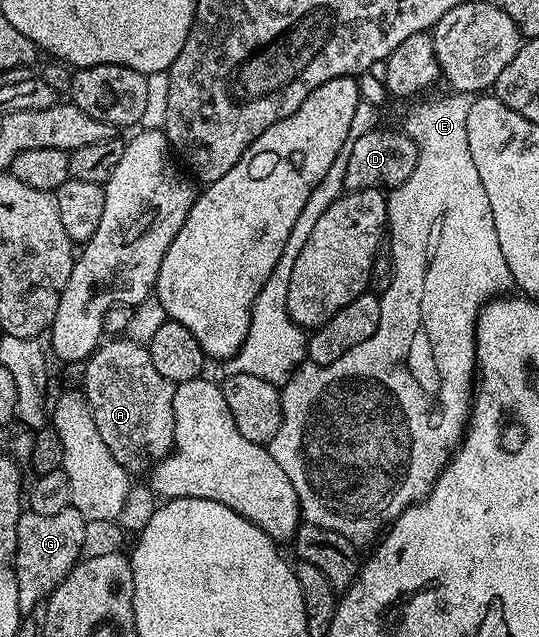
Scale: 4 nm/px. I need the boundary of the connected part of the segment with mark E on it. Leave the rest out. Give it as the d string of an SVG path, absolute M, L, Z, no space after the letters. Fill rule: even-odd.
M469 94L448 95L443 97L442 100L433 100L430 104L415 105L410 110L409 117L406 118L405 125L403 125L405 135L417 145L417 165L415 166L415 170L411 170L409 177L399 187L392 189L387 196L387 243L391 250L391 258L393 259L393 277L391 278L391 286L387 286L387 290L380 293L379 330L375 330L375 334L371 334L371 338L367 338L367 342L359 342L359 346L354 346L352 350L347 350L347 354L343 354L343 358L339 358L339 362L331 362L330 364L311 364L306 362L301 367L295 369L293 377L280 389L282 422L278 433L275 434L273 440L267 445L270 454L275 458L275 462L279 462L279 466L283 466L283 474L287 474L291 486L295 486L295 494L299 498L299 506L301 507L301 515L304 523L314 524L315 526L327 526L327 530L335 530L335 534L343 534L343 538L347 538L352 544L358 546L364 546L364 544L369 543L369 545L372 545L386 531L387 526L392 524L399 514L403 514L405 508L410 508L418 500L422 500L424 496L427 496L429 491L435 486L435 482L441 476L441 471L445 469L445 465L448 464L449 459L457 451L461 441L464 440L465 430L469 422L469 413L475 395L477 316L490 300L496 300L506 295L514 287L511 270L507 270L507 258L503 258L503 250L499 250L499 234L495 234L495 218L491 218L491 202L487 202L487 193L483 191L483 181L479 179L479 170L475 170L475 162L471 158L471 146L467 146L467 110L471 110L471 102L474 97Z

